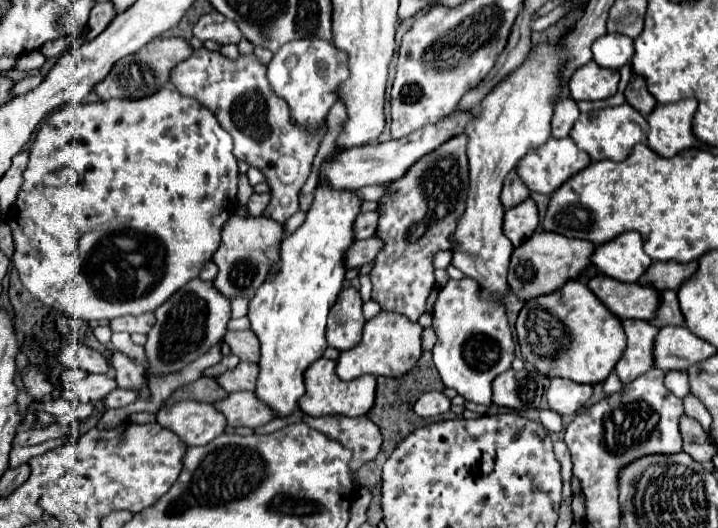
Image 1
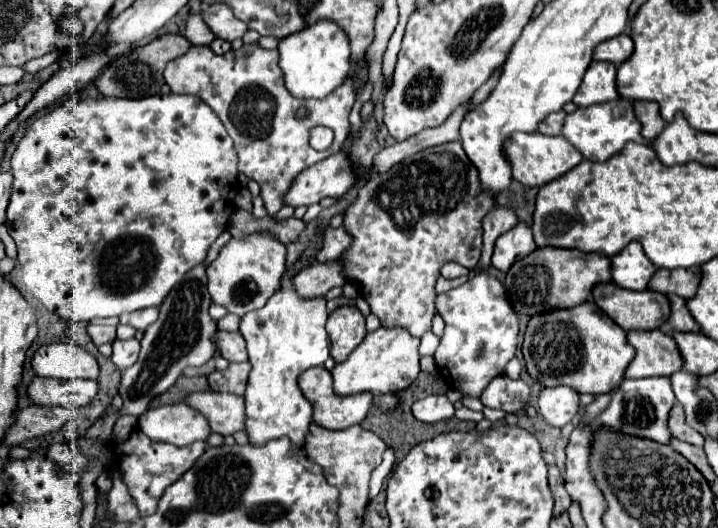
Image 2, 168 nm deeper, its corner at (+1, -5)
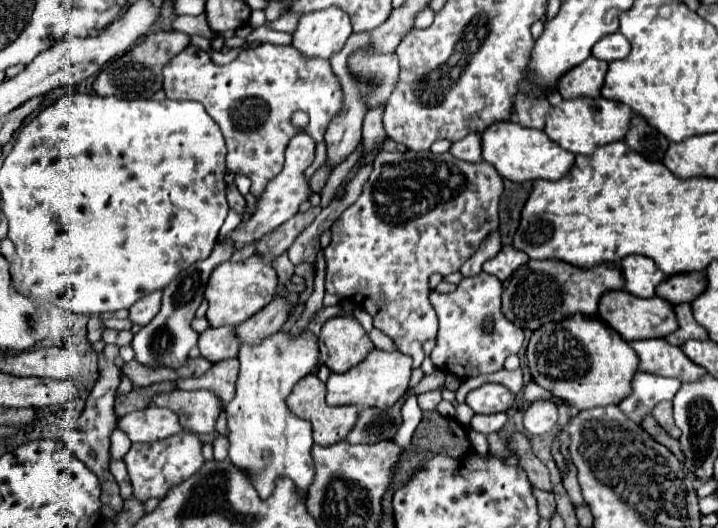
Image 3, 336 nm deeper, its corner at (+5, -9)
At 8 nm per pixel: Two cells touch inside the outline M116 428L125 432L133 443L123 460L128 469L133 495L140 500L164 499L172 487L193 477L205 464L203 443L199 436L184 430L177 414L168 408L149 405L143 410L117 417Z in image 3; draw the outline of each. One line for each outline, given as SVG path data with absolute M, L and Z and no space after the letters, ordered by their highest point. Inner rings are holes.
M153 405L117 417L116 428L125 432L132 443L153 443L183 429L172 410Z
M182 429L182 432L178 434L153 443L133 443L123 457L128 469L133 495L143 501L148 498L164 499L172 487L193 477L193 474L196 474L205 464L202 455L203 443L198 437L197 434Z

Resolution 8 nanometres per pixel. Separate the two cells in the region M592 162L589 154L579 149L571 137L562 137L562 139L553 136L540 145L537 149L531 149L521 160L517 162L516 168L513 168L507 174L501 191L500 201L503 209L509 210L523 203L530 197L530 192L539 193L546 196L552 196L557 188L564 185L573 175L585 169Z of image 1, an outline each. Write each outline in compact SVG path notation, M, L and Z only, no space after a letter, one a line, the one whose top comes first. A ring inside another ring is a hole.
M553 136L540 145L537 149L531 149L521 160L517 162L516 171L523 180L529 192L539 193L546 196L552 196L557 188L564 185L573 175L585 169L592 162L589 154L579 149L571 137L562 137L562 139Z
M513 168L510 173L507 174L507 178L505 178L503 190L500 195L503 209L509 210L513 207L517 207L517 205L523 203L528 197L530 197L529 188L526 187L521 177L519 177L516 168Z

